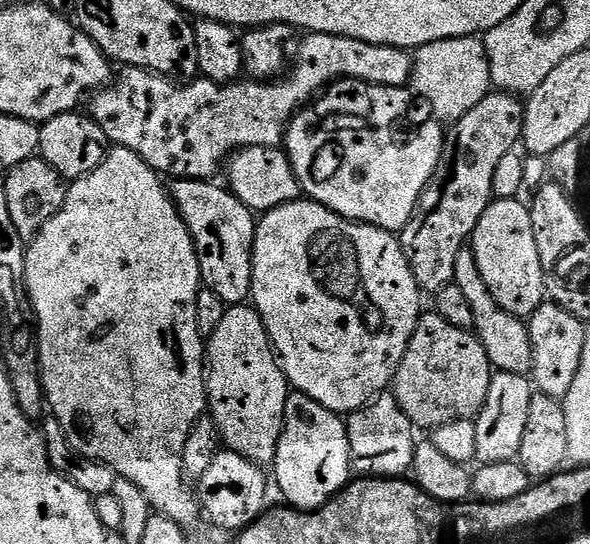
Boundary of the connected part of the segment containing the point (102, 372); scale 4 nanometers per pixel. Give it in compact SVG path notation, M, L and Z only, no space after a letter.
M122 146L110 149L109 155L103 160L103 164L99 164L99 168L95 168L95 172L72 179L68 183L63 208L59 208L59 212L55 212L55 216L47 220L37 237L28 243L25 251L25 289L28 301L31 306L33 302L33 310L37 313L35 341L39 351L41 382L45 386L48 409L51 414L53 410L54 416L58 418L54 419L65 428L81 422L85 442L76 443L79 452L107 464L117 473L118 478L126 478L131 480L131 484L143 488L143 496L147 496L156 513L166 514L171 520L189 528L197 514L199 518L199 502L185 477L181 457L187 444L187 436L207 410L207 342L199 328L197 315L197 301L203 283L193 237L181 211L173 203L172 193L164 184L166 185L162 175L152 170L135 152Z

